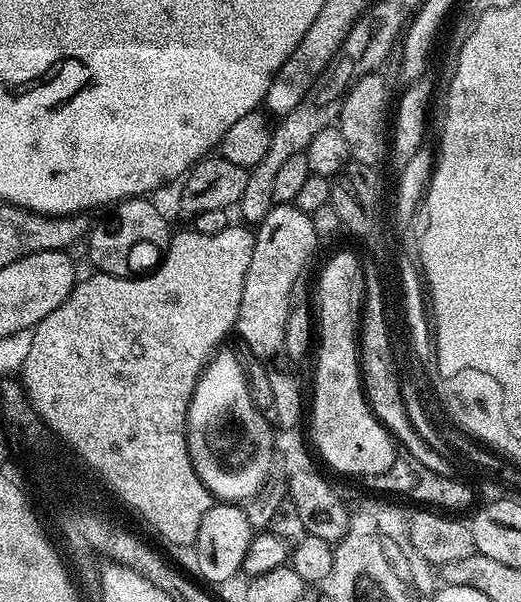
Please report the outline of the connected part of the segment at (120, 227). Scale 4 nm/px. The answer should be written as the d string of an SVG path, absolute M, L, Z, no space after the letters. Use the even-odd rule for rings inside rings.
M147 196L126 199L114 207L115 215L104 222L96 221L86 239L87 258L101 274L134 278L155 269L171 246L173 227Z

